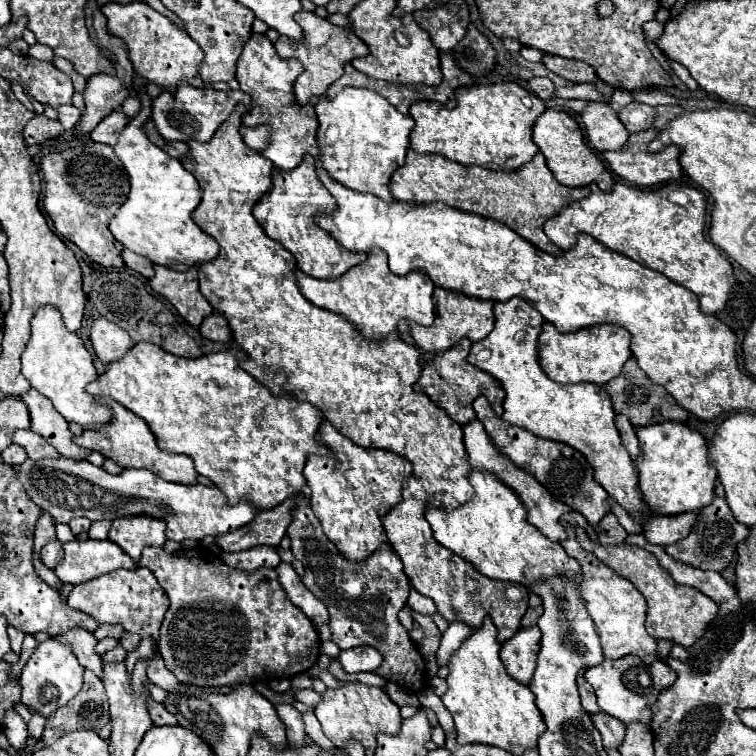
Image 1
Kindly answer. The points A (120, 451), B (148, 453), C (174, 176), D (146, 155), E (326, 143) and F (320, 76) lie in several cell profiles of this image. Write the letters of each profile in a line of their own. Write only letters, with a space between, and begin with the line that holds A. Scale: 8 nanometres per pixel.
A B
C D
E
F

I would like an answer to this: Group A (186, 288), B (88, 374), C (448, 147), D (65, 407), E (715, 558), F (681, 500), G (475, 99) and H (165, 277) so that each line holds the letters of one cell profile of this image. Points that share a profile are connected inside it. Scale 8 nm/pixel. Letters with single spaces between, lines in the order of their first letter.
A H
B D
C G
E
F

